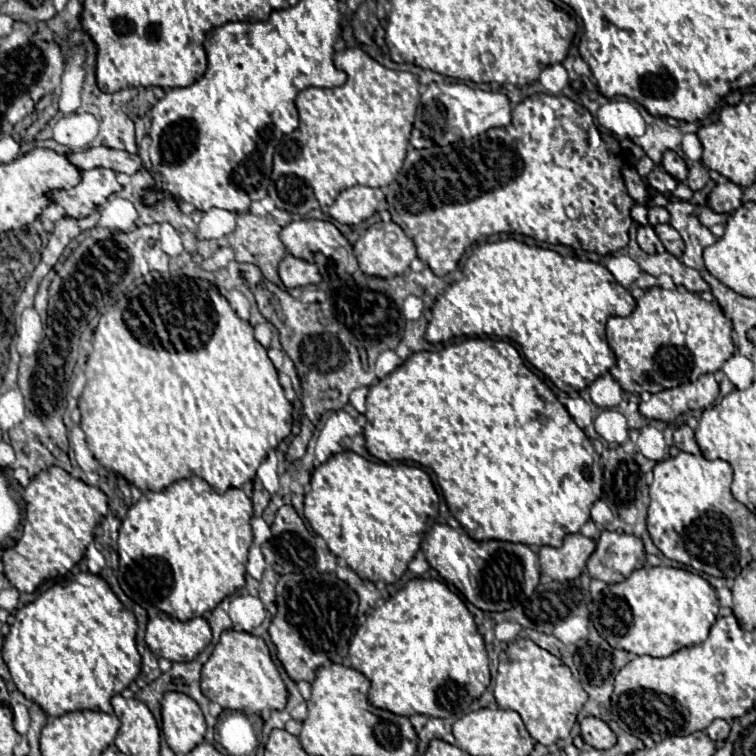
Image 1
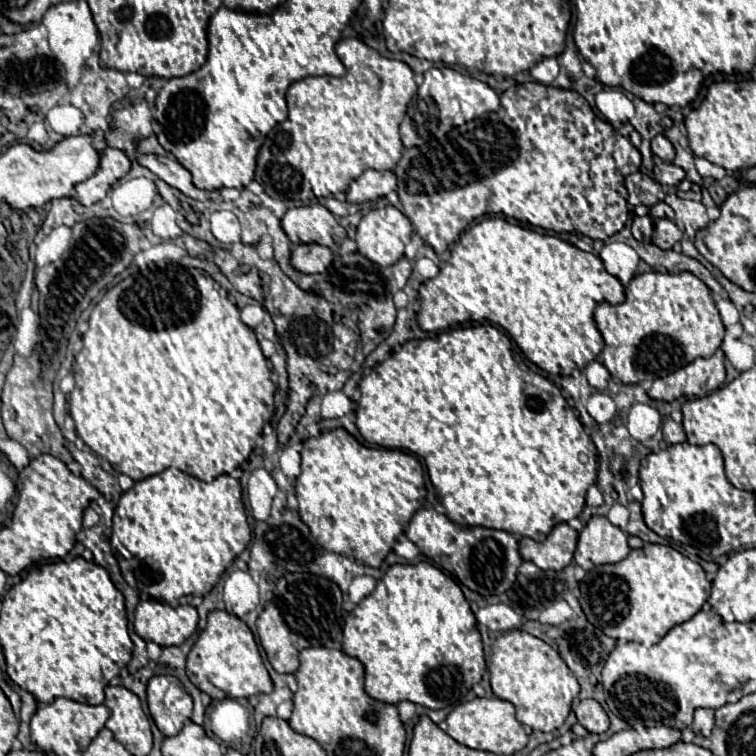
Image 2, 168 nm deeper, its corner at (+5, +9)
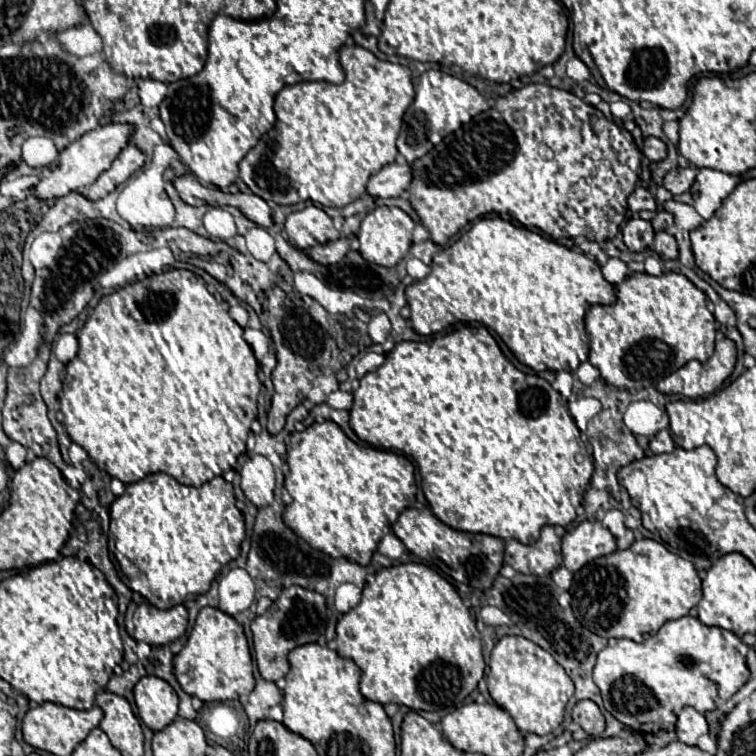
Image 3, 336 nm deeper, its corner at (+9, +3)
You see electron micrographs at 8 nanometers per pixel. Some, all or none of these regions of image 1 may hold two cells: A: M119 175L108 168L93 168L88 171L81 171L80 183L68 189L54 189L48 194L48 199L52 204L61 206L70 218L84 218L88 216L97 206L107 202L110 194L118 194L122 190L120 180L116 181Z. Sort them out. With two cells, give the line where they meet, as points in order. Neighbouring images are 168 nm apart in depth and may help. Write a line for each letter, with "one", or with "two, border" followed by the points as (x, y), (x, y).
A: one

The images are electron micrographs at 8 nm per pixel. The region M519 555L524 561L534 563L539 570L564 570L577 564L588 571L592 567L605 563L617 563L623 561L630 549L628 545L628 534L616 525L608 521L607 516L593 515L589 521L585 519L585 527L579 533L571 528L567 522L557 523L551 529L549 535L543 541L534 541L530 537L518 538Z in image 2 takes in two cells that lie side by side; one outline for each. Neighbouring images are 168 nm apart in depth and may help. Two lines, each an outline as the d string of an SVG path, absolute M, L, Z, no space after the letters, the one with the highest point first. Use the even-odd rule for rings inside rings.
M605 514L593 515L589 521L585 519L585 527L578 533L573 565L588 571L605 563L623 561L631 550L628 534L610 523Z
M567 522L557 523L543 541L518 538L519 555L524 561L534 563L539 570L564 570L573 567L577 539L578 532Z

